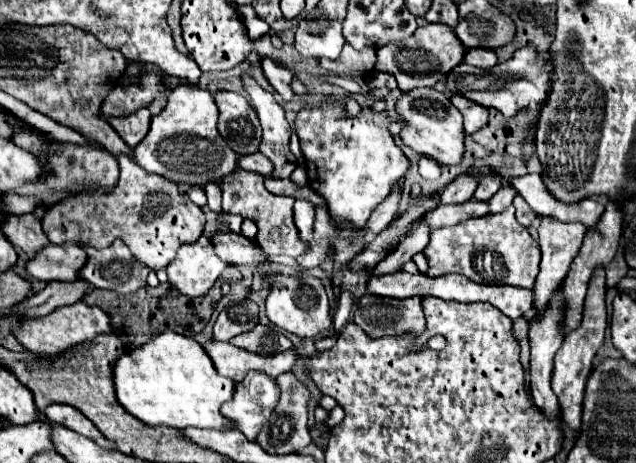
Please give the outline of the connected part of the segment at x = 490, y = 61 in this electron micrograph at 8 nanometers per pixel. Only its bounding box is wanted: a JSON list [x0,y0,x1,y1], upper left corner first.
[465,47,499,69]

